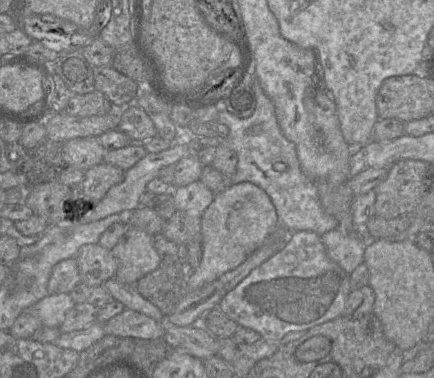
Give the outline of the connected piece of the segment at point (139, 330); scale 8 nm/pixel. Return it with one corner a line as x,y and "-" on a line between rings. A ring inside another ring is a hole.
125,309
104,324
106,335
142,339
164,338
163,326
154,319

